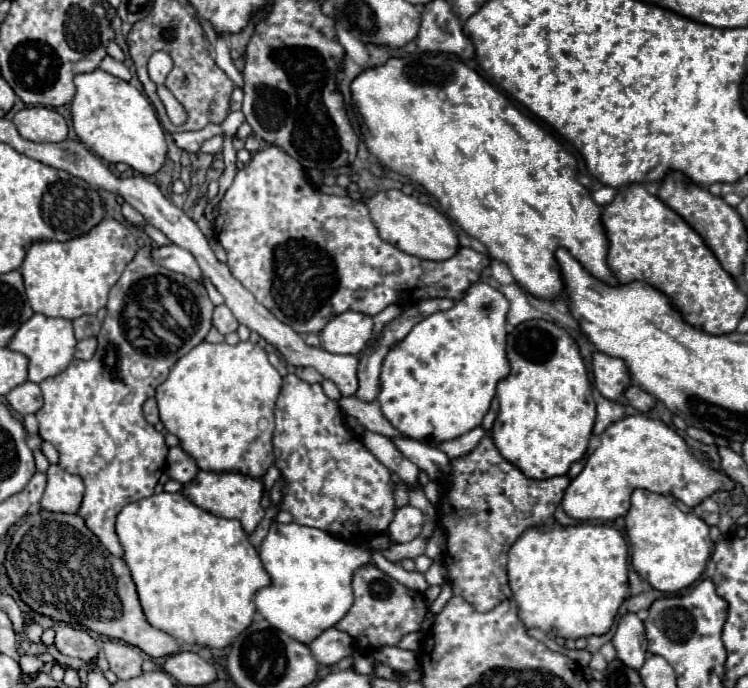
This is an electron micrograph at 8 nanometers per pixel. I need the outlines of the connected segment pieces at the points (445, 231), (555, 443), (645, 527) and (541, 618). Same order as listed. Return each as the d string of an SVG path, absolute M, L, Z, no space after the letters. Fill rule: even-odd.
M398 189L380 191L374 197L370 197L368 209L370 209L372 221L380 231L380 237L384 237L384 241L388 243L394 243L400 251L408 255L414 255L420 259L432 259L432 261L446 261L454 257L460 249L458 235L450 225L450 221L440 211L420 203L412 195L404 195Z
M532 319L520 323L508 335L508 361L510 375L498 383L496 397L500 401L500 413L492 427L492 439L502 457L514 463L530 479L550 479L566 475L568 467L580 461L588 449L592 427L596 421L596 405L592 399L592 385L580 357L576 341L556 323L544 319Z
M634 491L630 499L632 507L626 513L626 533L628 541L632 545L632 567L638 571L638 575L648 581L654 589L664 593L676 593L688 585L692 585L696 579L700 579L704 571L704 563L710 557L710 527L696 517L696 513L684 513L680 511L668 497L650 493L650 491Z
M578 525L562 527L530 527L508 551L508 579L512 599L518 605L518 617L526 627L536 627L544 633L554 633L564 639L578 639L590 635L606 635L614 617L628 597L628 547L618 529L610 525Z

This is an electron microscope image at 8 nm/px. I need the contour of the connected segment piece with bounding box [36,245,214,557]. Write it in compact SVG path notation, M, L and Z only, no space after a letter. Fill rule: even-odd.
M144 245L128 263L120 281L112 287L106 311L108 317L98 333L94 357L88 361L72 359L60 375L40 383L44 405L36 413L36 419L40 423L40 437L50 441L60 453L58 465L66 473L82 477L86 485L78 515L114 557L124 557L124 549L114 529L116 515L126 503L140 501L154 493L154 487L166 469L168 455L164 435L146 423L142 405L148 397L154 397L156 387L166 381L172 365L204 341L212 327L214 305L208 299L204 285L156 265L152 261L150 245ZM160 279L166 279L168 291L178 297L180 307L190 319L188 327L178 325L166 311L158 309L156 289ZM150 319L158 319L164 329L172 331L172 343L158 339L150 331ZM134 329L140 333L132 337ZM140 371L148 371L148 375L142 375Z

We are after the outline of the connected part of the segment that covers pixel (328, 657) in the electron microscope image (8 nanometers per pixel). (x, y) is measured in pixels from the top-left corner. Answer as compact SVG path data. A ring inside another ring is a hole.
M332 627L332 629L326 629L318 639L310 643L310 651L318 663L336 665L354 653L352 643L354 639L348 633Z

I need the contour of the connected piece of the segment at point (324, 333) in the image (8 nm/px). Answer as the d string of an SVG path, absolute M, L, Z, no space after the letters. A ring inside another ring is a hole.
M346 311L328 321L320 331L320 347L334 355L360 355L372 337L372 327L372 317L358 311Z

